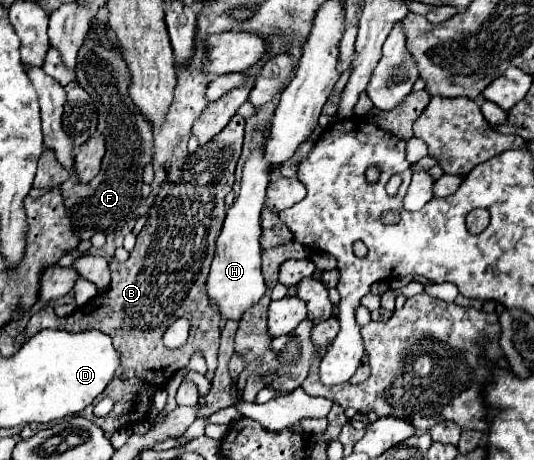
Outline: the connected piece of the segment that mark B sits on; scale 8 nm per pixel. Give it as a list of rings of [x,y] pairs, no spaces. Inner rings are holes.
[[[235,115],[231,121],[229,121],[229,125],[217,135],[217,137],[213,137],[213,141],[209,141],[209,145],[205,145],[205,147],[199,147],[195,153],[191,153],[187,159],[183,159],[183,161],[173,161],[171,163],[171,167],[169,167],[169,171],[167,171],[167,179],[165,179],[165,183],[161,185],[161,191],[155,195],[155,203],[153,203],[153,207],[151,207],[151,211],[149,211],[149,223],[143,227],[143,231],[137,235],[137,245],[135,245],[135,249],[129,253],[129,259],[125,261],[125,263],[117,263],[117,261],[111,261],[109,263],[109,269],[111,269],[111,283],[109,283],[109,289],[107,289],[107,293],[99,293],[97,297],[93,297],[93,301],[89,301],[89,305],[85,305],[85,307],[79,307],[73,315],[67,315],[67,317],[57,317],[55,315],[55,311],[53,311],[53,307],[43,307],[39,313],[35,313],[35,315],[31,315],[31,319],[29,319],[29,323],[27,323],[27,327],[25,327],[25,331],[27,331],[27,339],[29,337],[33,337],[37,331],[43,331],[43,329],[65,329],[65,331],[87,331],[87,329],[99,329],[99,331],[103,331],[103,333],[107,333],[109,337],[113,337],[113,345],[117,345],[117,351],[121,353],[121,369],[117,371],[117,373],[121,373],[123,369],[135,369],[137,371],[137,375],[135,375],[135,383],[137,383],[137,389],[143,393],[145,391],[145,387],[151,383],[151,385],[155,385],[155,387],[161,387],[161,385],[165,385],[165,381],[169,381],[181,367],[185,367],[187,363],[189,363],[189,359],[195,355],[195,353],[201,353],[203,357],[205,357],[205,361],[207,361],[207,367],[211,369],[211,371],[215,371],[217,369],[217,349],[219,349],[219,335],[221,335],[221,329],[219,329],[219,313],[209,305],[209,301],[207,301],[207,297],[205,297],[205,277],[207,277],[207,273],[209,273],[209,265],[211,265],[211,259],[213,259],[213,253],[215,253],[215,239],[219,237],[219,233],[221,233],[221,227],[223,227],[223,221],[225,221],[225,213],[227,213],[227,209],[225,209],[225,203],[223,203],[223,199],[225,199],[225,195],[231,191],[231,187],[233,187],[233,181],[235,181],[235,165],[237,165],[237,161],[239,161],[239,157],[241,157],[241,147],[243,147],[243,133],[245,133],[245,117],[241,117],[241,115]],[[179,317],[187,317],[189,321],[191,321],[191,333],[189,333],[189,339],[187,339],[187,343],[183,345],[183,347],[179,347],[179,349],[167,349],[167,347],[163,347],[163,343],[161,343],[161,335],[163,335],[163,331],[165,331],[165,327],[167,325],[171,325],[175,319],[179,319]]]

